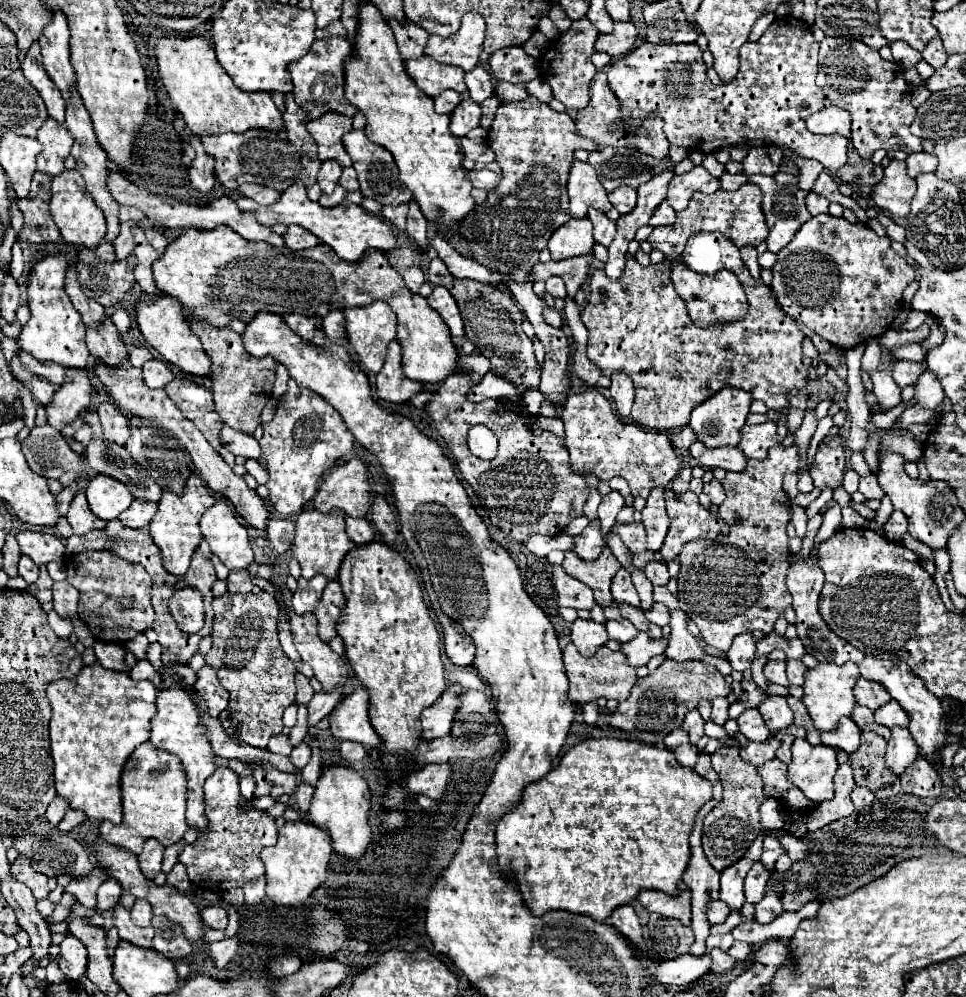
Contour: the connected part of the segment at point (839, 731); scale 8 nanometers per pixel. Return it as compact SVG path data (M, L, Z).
M841 718L835 730L821 734L821 742L851 754L861 744L861 730L857 728L857 724L851 718Z

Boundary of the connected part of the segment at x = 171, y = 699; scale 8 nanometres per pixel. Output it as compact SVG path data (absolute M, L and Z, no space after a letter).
M179 686L159 690L155 706L157 706L157 714L151 720L151 726L153 726L151 742L181 758L185 774L187 774L187 824L199 832L207 832L205 830L207 818L205 818L205 802L203 802L203 784L209 778L209 774L215 772L215 764L213 764L213 750L205 734L205 726L199 718L199 708L195 708L195 702Z

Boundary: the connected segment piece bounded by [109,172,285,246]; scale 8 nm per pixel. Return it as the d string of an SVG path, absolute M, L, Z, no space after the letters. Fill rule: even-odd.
M111 172L109 174L109 190L113 194L113 198L119 202L119 204L127 204L127 206L137 206L141 208L147 218L151 222L157 222L161 226L169 226L169 228L199 228L199 230L213 230L215 226L229 226L233 228L237 234L241 234L243 238L247 240L265 240L269 244L275 244L275 246L283 246L283 238L279 234L275 234L271 228L259 224L255 220L255 216L251 216L249 212L243 212L237 208L237 204L223 196L221 200L213 200L211 204L207 206L195 206L195 204L185 204L185 202L179 202L175 198L165 198L165 196L157 196L157 194L151 194L143 188L137 188L135 184L127 182L127 178L123 178L121 174L117 172Z

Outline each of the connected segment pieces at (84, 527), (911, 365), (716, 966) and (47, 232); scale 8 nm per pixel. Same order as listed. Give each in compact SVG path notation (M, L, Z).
M81 488L71 506L69 506L69 512L67 512L67 520L73 528L73 534L87 534L91 530L97 530L97 528L103 528L107 522L99 520L87 506L87 500L85 500L85 490Z
M897 362L893 378L895 378L895 382L897 382L899 388L905 388L909 384L915 384L915 378L919 374L923 374L923 370L927 370L925 362L901 362L901 366Z
M711 950L709 952L709 956L711 956L711 966L709 966L709 970L711 972L725 972L725 970L731 970L733 966L735 966L735 958L731 958L727 952L723 952L723 950Z
M23 198L23 200L17 200L17 204L25 216L25 224L23 224L21 232L17 234L17 242L39 244L39 242L59 240L59 230L51 218L49 204L45 200Z

